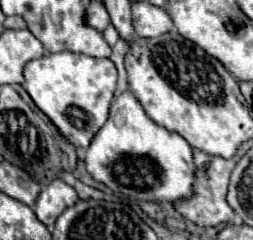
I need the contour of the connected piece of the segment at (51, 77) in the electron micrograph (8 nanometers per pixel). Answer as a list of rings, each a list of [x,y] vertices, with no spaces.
[[[57,52],[45,54],[39,60],[31,60],[25,66],[25,84],[23,88],[29,92],[33,102],[39,106],[41,112],[49,116],[49,120],[59,128],[59,132],[69,138],[77,148],[87,148],[99,128],[107,122],[109,104],[113,100],[113,92],[117,86],[117,68],[109,58],[93,58],[79,52]]]

